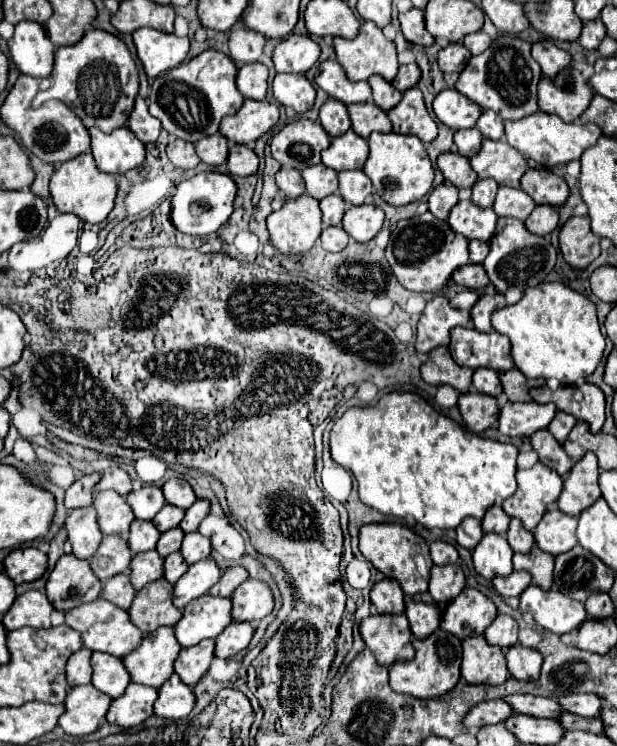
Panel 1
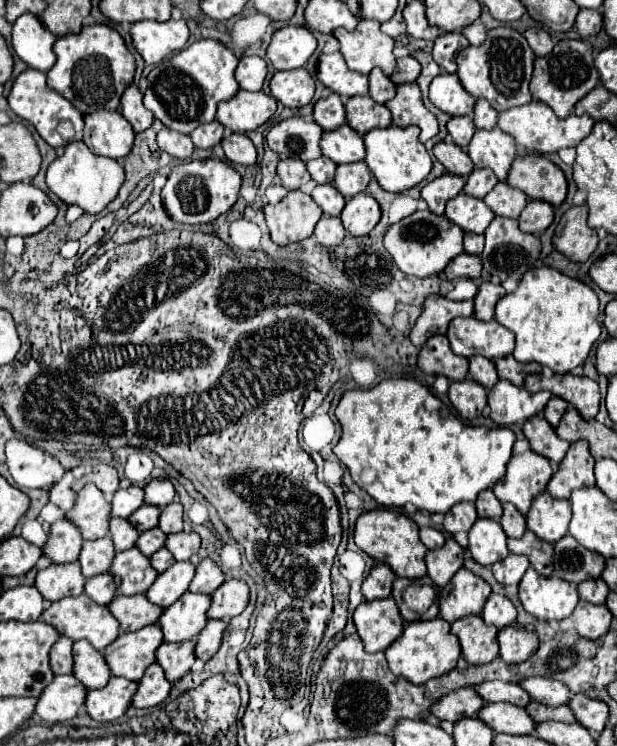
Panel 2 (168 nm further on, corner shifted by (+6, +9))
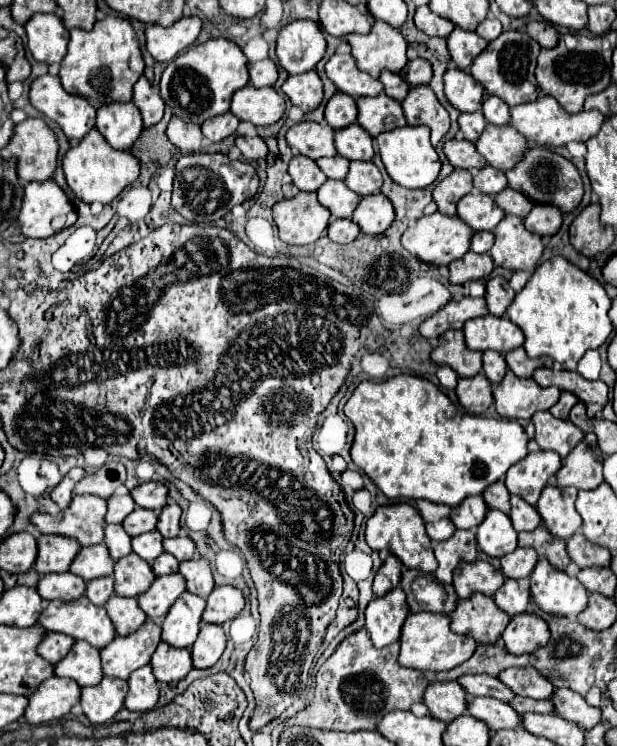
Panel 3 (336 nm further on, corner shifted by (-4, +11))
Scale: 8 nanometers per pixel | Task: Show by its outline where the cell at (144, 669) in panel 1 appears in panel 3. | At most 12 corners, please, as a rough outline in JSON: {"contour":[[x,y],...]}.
{"contour":[[146,621],[132,635],[100,649],[102,673],[126,679],[148,665],[160,625]]}

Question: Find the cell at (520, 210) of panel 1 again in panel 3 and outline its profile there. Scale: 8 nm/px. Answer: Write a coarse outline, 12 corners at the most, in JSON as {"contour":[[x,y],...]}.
{"contour":[[506,187],[494,201],[508,215],[524,217],[534,207],[524,193]]}

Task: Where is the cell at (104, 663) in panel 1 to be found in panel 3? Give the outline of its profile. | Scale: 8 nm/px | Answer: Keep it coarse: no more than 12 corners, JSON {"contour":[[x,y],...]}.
{"contour":[[76,641],[54,663],[54,675],[80,687],[102,677],[100,651]]}

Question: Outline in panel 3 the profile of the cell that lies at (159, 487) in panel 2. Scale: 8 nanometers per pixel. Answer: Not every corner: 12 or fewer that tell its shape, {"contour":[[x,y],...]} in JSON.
{"contour":[[156,481],[138,485],[130,495],[138,507],[160,511],[168,501]]}

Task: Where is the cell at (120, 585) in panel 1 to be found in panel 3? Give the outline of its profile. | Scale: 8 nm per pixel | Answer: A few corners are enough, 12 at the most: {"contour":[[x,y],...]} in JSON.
{"contour":[[112,575],[86,583],[86,597],[104,605],[114,593]]}

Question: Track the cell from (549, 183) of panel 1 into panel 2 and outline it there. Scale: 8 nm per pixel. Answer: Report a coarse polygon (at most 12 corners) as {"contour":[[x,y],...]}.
{"contour":[[544,155],[518,157],[508,183],[554,207],[568,189]]}

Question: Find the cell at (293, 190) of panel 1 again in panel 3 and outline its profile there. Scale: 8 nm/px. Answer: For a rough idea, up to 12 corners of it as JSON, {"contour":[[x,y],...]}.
{"contour":[[304,155],[290,161],[288,173],[300,191],[318,191],[326,181]]}

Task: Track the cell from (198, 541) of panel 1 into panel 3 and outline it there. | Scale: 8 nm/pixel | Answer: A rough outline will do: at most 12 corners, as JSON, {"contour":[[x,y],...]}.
{"contour":[[186,535],[164,539],[162,547],[178,561],[196,555],[192,539]]}

